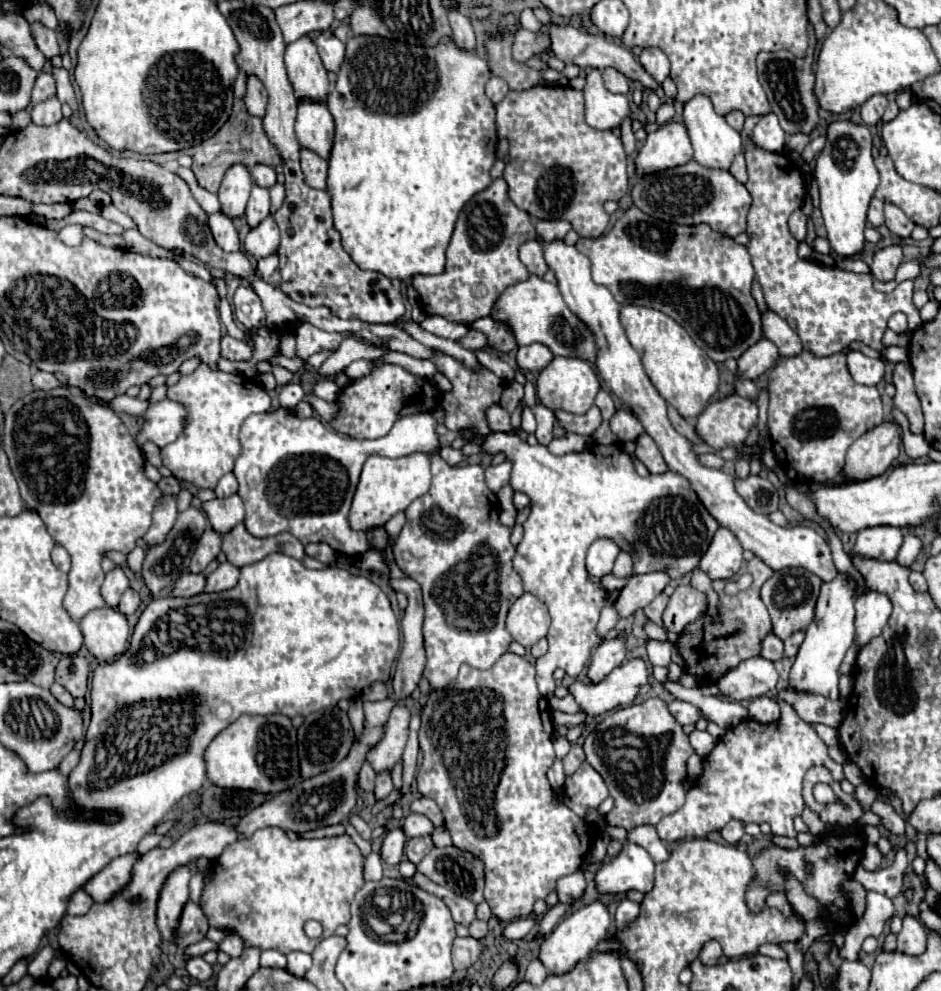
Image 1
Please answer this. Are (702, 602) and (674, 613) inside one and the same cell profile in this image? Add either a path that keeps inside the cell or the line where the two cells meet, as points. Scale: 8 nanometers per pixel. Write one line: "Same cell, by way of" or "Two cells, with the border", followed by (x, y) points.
Same cell, by way of (682, 615), (677, 609)

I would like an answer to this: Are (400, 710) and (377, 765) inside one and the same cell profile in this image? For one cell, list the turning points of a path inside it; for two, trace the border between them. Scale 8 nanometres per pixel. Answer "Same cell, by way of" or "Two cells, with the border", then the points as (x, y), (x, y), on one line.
Same cell, by way of (390, 738)

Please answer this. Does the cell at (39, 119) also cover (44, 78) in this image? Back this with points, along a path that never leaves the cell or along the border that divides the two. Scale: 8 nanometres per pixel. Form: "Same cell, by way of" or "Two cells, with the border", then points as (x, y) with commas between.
Two cells, with the border (31, 105), (39, 103), (40, 101), (48, 100), (48, 97), (59, 95)

